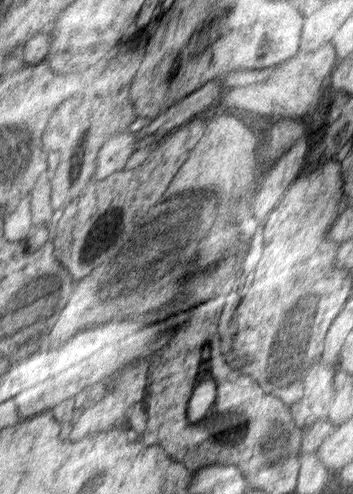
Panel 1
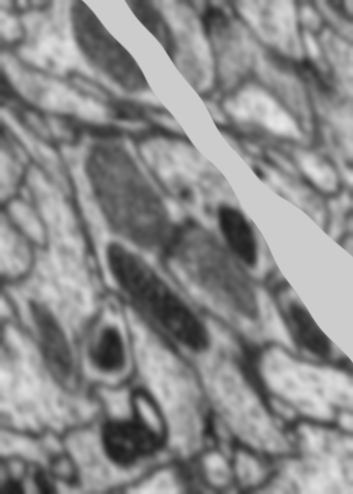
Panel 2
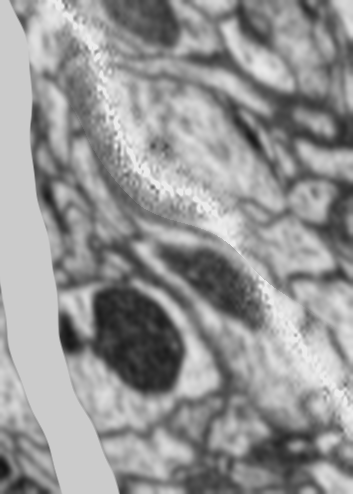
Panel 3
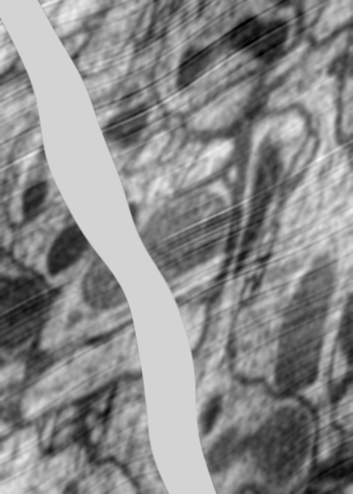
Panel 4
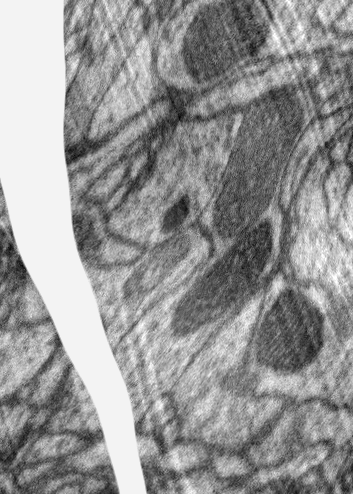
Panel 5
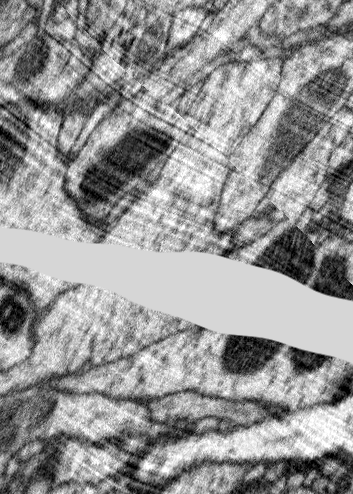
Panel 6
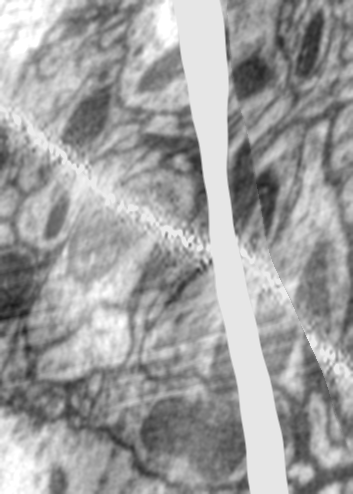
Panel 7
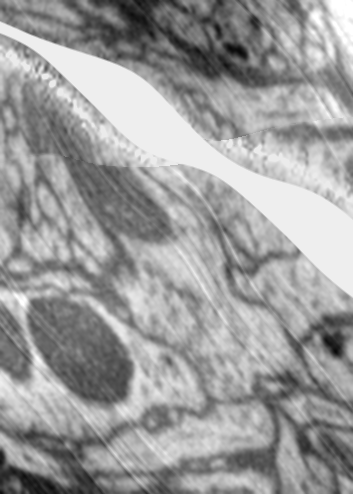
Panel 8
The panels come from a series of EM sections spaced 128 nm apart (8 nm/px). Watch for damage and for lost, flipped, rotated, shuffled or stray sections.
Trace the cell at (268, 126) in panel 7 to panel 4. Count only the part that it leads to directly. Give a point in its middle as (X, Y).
(217, 111)

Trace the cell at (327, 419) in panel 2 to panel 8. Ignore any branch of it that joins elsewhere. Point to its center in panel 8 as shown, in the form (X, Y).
(349, 369)

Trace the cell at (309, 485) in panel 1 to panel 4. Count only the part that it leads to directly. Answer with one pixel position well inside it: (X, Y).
(285, 332)

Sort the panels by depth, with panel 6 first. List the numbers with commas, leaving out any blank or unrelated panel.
6, 8, 3, 5, 2, 1, 4, 7

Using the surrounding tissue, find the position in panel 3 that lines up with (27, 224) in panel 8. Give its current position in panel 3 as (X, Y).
(64, 215)

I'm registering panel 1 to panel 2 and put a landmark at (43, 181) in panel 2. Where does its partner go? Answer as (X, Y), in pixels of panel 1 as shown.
(329, 171)

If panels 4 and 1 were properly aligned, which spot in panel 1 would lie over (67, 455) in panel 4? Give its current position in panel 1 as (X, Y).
(93, 442)

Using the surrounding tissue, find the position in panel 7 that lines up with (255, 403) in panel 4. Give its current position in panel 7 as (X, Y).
(198, 384)

